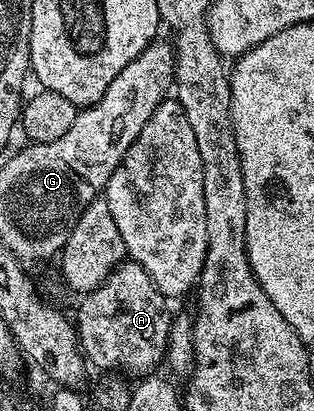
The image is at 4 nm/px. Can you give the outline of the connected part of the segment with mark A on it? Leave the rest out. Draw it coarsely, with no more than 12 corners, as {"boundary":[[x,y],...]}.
{"boundary":[[122,261],[75,314],[88,362],[148,377],[171,310],[138,263]]}

